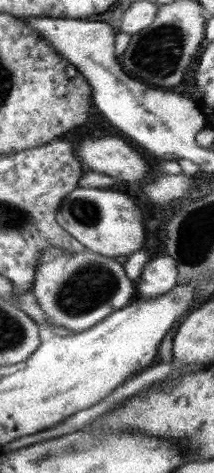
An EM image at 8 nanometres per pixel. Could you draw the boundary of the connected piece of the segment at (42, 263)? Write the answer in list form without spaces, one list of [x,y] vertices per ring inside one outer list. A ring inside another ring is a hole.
[[[59,247],[46,248],[39,257],[34,274],[33,294],[50,326],[63,326],[75,333],[86,331],[138,297],[135,283],[127,278],[122,264],[115,258],[87,249],[72,253]]]

